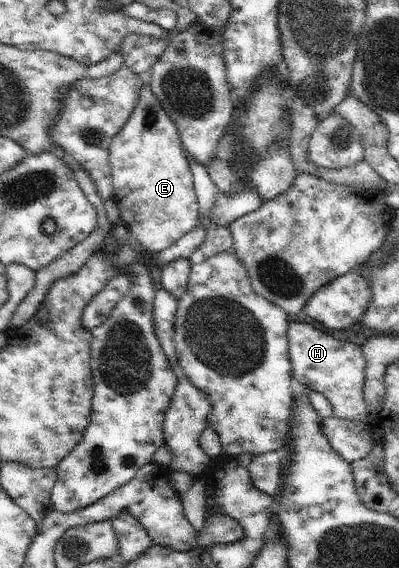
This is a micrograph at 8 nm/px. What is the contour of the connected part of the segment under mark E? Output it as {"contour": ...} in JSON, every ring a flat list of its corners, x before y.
{"contour":[[143,84,139,88,138,104,125,127,113,138,108,160,121,224,129,228,147,252,165,251,197,227,198,197,182,139,151,86]]}

